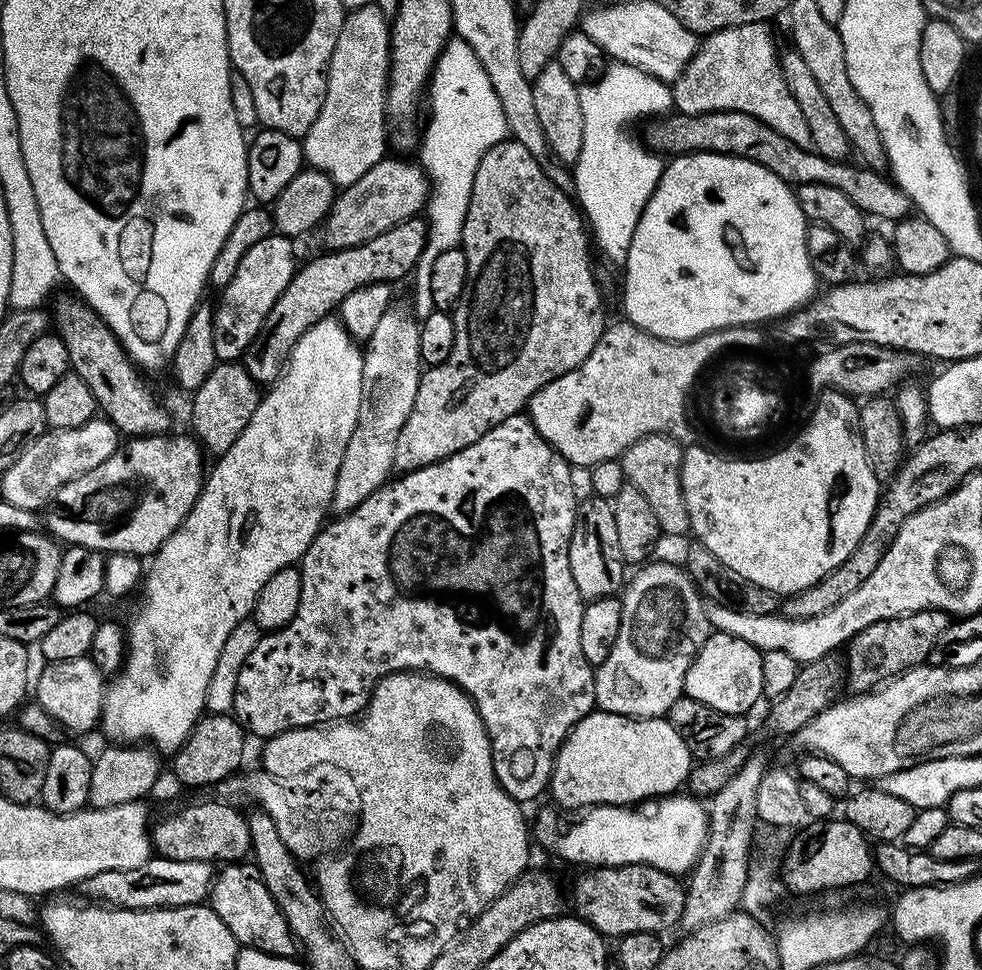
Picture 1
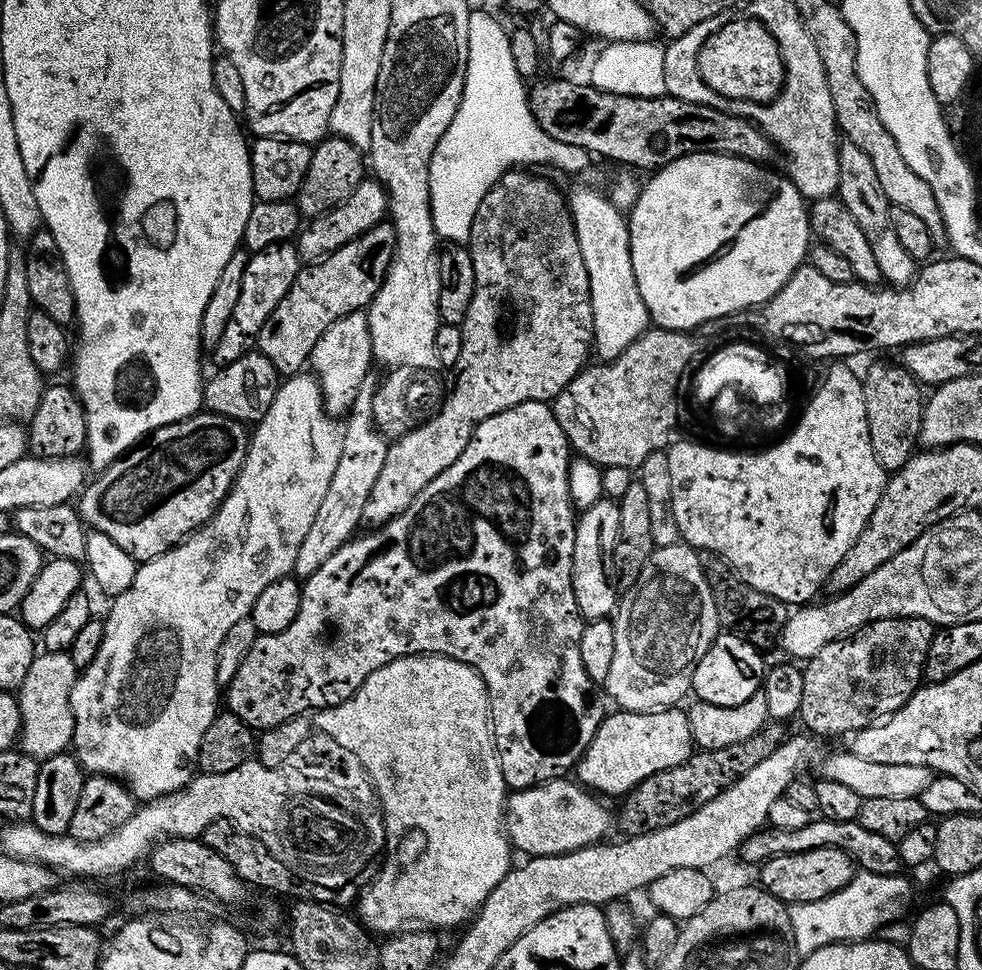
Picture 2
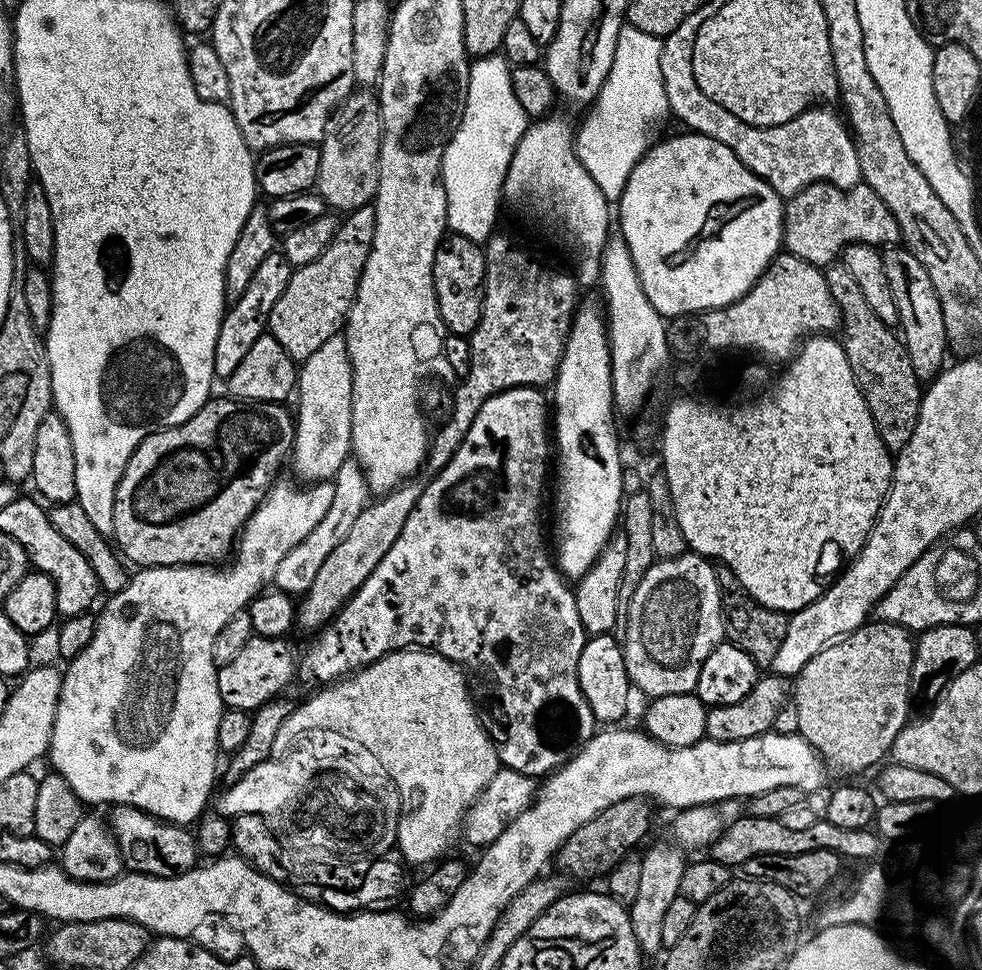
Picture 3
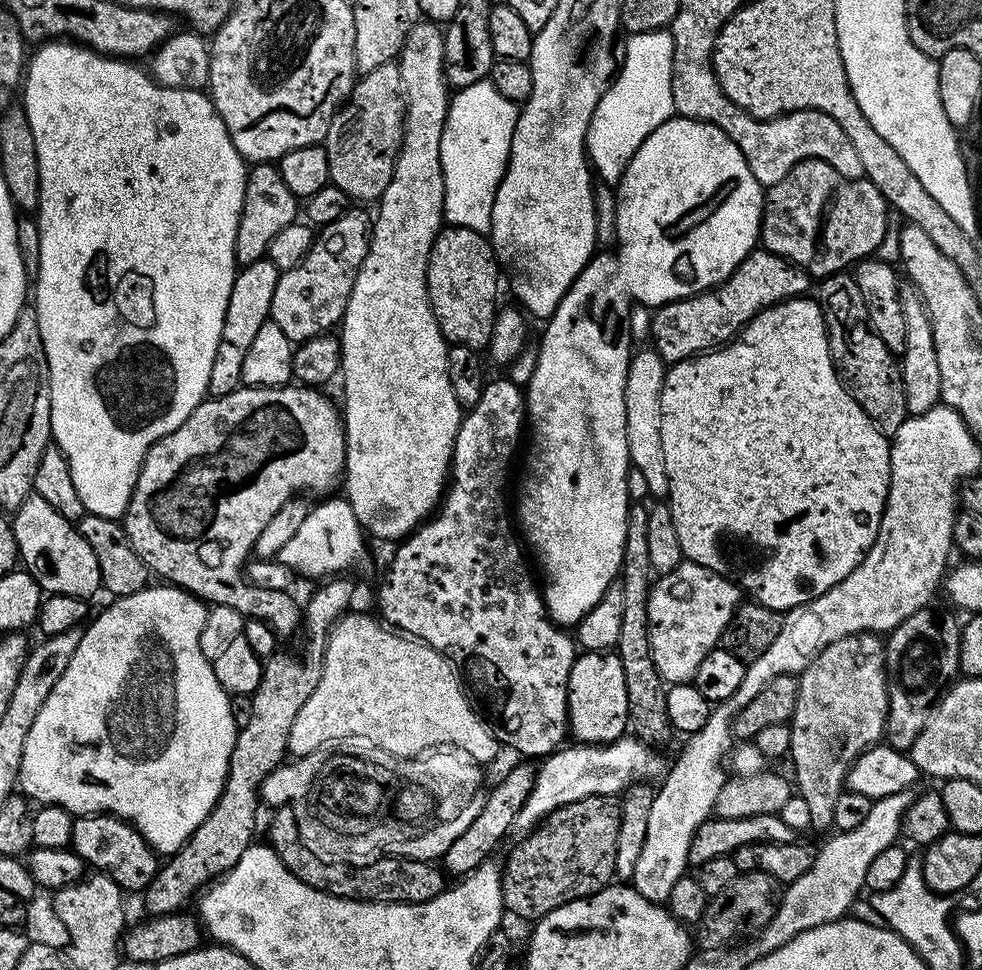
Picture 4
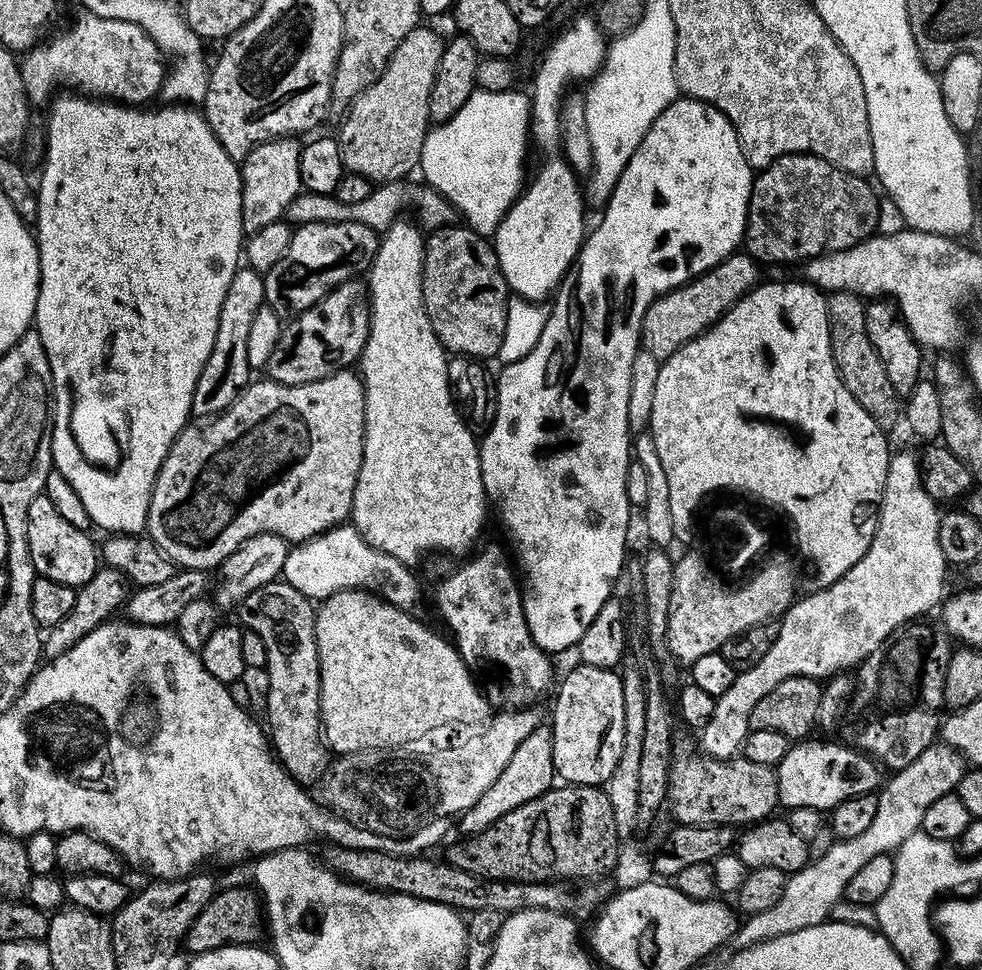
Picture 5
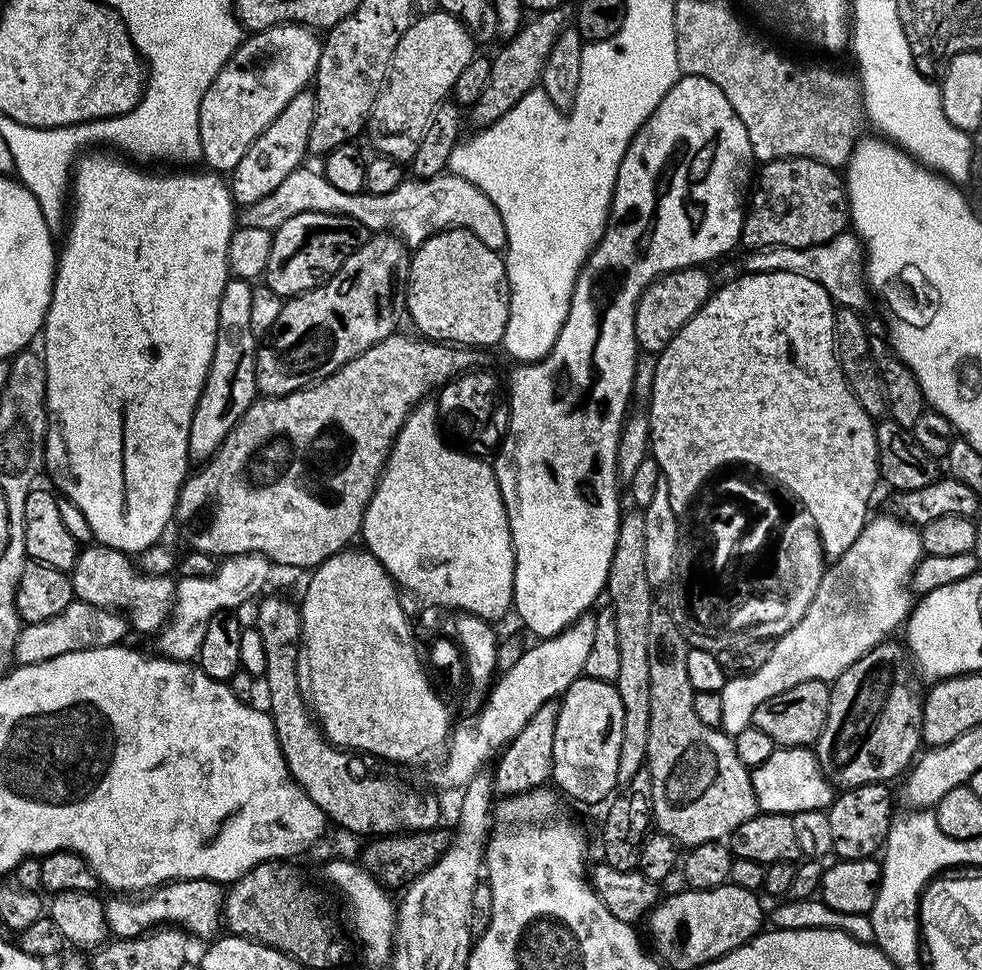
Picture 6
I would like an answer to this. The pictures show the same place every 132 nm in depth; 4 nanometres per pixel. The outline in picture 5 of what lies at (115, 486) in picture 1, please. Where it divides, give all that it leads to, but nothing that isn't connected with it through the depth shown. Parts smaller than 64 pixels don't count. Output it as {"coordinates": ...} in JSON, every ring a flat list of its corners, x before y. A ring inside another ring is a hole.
{"coordinates":[[355,371,335,372,318,382,305,384,279,384,277,380,263,378,249,383,243,388,240,397,224,412,205,419,203,422,189,423,180,431,178,438,170,446,166,458,156,475,154,490,150,494,146,534,161,548,173,564,181,569,219,569,224,559,242,542,257,536,258,533,276,533,290,544,304,543,312,537,320,536,334,527,343,525,351,517,354,502,354,486,358,482,358,470,362,466,364,453,364,382],[275,583,254,590,238,606,239,623,266,645,266,675,268,675,268,693,264,696,264,712,268,715,266,735,274,749,274,755,280,765,304,786,315,785,316,781,328,771,330,752,322,743,322,721,320,718,320,655,316,641,316,608,313,601,300,593,300,589,291,586,276,588]]}

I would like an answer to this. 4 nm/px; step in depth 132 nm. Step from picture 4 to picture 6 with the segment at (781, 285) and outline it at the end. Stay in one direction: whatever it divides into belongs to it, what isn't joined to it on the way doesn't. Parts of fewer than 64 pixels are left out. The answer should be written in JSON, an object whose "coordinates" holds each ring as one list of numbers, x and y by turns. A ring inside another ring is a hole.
{"coordinates":[[704,266,695,268,679,268,673,272,667,272,659,276,638,298,636,303,636,317,634,318,634,330,636,331,636,343,651,354,659,354,660,351,698,314,702,305,712,297,714,283,709,269]]}

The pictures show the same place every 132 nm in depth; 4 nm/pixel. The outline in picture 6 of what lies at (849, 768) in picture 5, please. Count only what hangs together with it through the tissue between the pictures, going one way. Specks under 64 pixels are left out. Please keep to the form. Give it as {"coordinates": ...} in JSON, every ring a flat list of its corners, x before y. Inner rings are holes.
{"coordinates":[[777,747,774,754,770,754,770,758,766,758,766,762,762,762,762,766,751,769,752,785,754,786,754,794,756,795,756,807,761,812,783,812,785,814,795,814,798,812,805,812,806,810,818,810,819,812,825,811,834,799,834,786,824,777,824,771,820,768,820,763,816,757,815,751,811,747,807,748,782,748]]}

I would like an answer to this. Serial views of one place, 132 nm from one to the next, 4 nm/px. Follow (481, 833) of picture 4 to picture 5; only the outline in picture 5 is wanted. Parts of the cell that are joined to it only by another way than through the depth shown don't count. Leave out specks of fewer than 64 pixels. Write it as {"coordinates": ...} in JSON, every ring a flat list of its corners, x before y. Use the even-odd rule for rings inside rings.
{"coordinates":[[541,726,530,730,530,734,519,744,518,750,514,750,510,762,506,762,506,770,502,770,502,774,498,774,494,786,489,786,486,794,482,794,482,798,478,798,478,802,474,802,474,806,459,813,459,835,461,837,476,836,482,830,486,830,486,826,494,826,494,822,498,822,498,818,502,818,502,814,510,814,510,810,522,806,522,802,530,802,530,798,538,798,543,792,547,792,549,788,553,787,556,779,554,738,551,727]]}

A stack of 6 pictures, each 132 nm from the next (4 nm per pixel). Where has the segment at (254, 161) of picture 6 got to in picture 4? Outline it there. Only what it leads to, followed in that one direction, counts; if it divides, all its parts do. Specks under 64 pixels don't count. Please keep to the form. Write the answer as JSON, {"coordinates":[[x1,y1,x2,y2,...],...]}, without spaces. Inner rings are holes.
{"coordinates":[[272,162,255,165,248,173,244,205,238,222,238,234,234,238,237,265,243,266,265,259,270,242,274,242,275,236,281,230,286,230,286,226,297,223,297,220,298,198,292,193,290,186,282,182,279,167]]}

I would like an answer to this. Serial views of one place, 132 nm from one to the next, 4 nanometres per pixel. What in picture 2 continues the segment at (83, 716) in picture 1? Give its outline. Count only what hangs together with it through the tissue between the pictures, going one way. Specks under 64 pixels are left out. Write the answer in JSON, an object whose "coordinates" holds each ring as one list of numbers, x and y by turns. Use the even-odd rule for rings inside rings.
{"coordinates":[[45,652,33,656,30,670,18,689,20,702,19,747,38,762,67,753,74,734,74,714,70,694,74,690,78,670,67,652]]}

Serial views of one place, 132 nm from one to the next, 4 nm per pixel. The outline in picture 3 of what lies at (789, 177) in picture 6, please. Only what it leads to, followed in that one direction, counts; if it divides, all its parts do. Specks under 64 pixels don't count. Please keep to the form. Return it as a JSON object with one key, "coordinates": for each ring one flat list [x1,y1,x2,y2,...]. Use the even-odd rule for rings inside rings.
{"coordinates":[[859,183,852,188,839,188,833,184,811,184,798,194,787,197,784,206,784,239,783,247,790,254,802,258,802,262,810,262,817,266,827,266,841,259,843,250,851,244,875,244,877,246,896,246,901,243,900,227,890,214,890,206,874,194,869,184]]}

